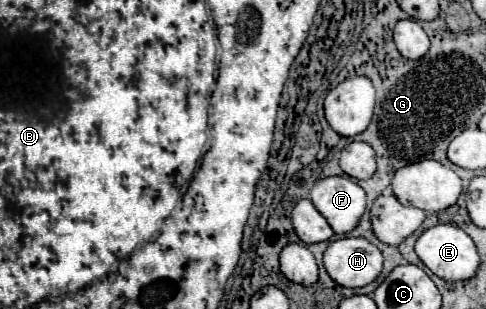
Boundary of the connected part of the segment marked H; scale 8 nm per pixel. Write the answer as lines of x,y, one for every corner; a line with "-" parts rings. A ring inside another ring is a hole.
342,237
324,251
328,275
342,287
364,287
382,271
382,253
362,237

